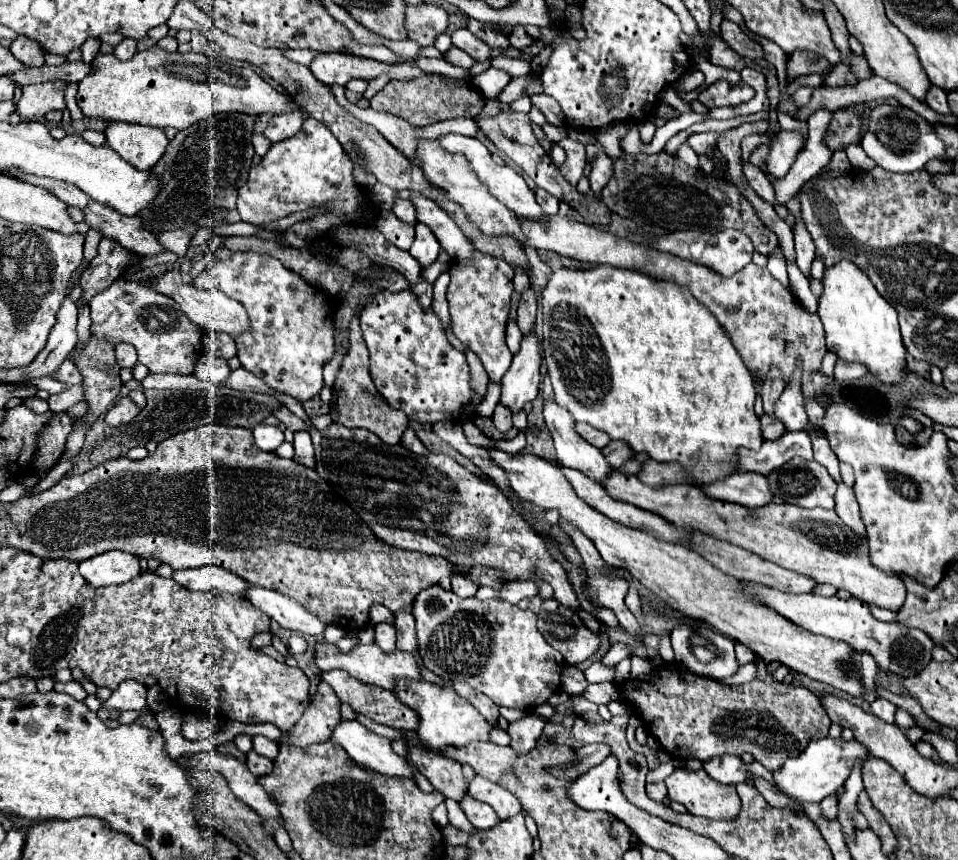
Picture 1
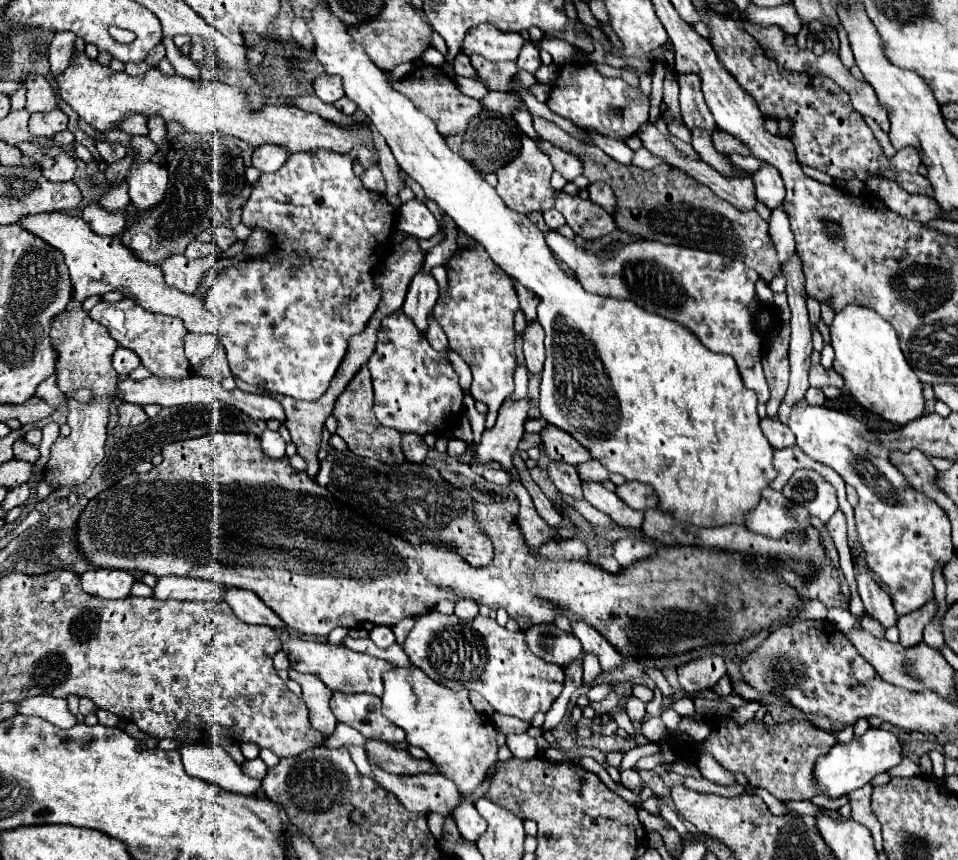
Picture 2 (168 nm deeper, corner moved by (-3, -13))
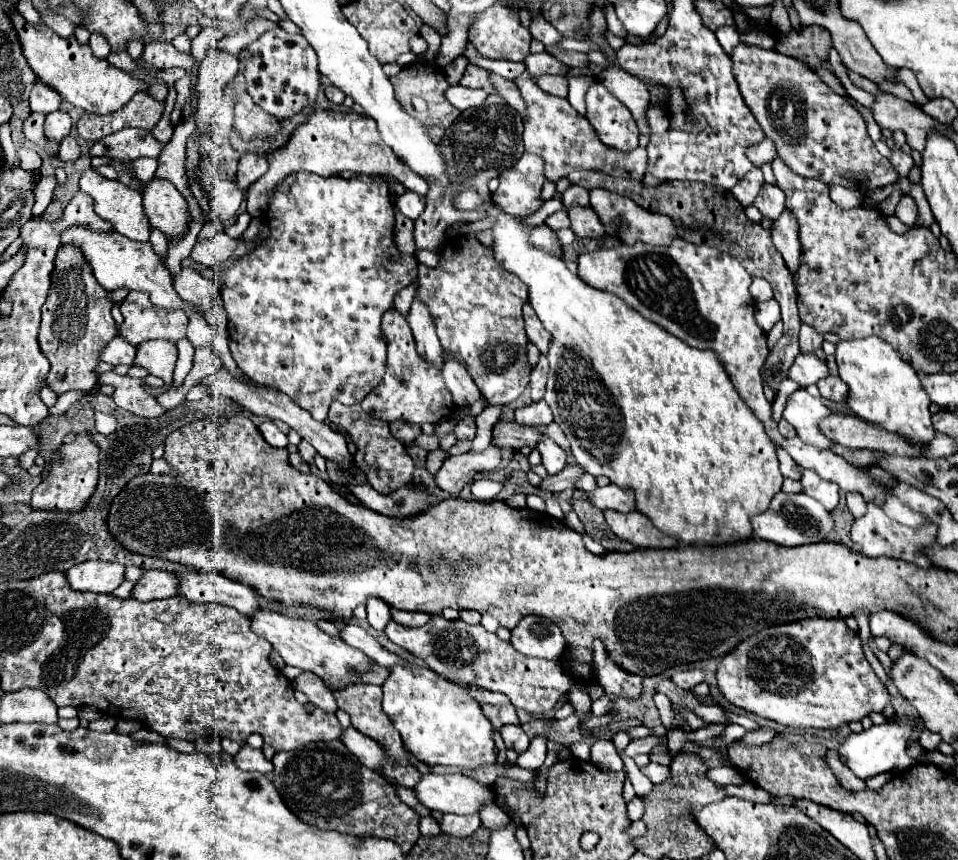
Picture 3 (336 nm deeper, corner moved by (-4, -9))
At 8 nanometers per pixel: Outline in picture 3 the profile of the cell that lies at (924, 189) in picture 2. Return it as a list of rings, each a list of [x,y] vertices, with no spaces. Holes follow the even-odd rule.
[[[739,44],[733,50],[731,60],[733,60],[733,74],[747,108],[757,118],[757,124],[761,126],[765,136],[775,144],[779,158],[795,174],[803,178],[817,178],[827,186],[839,184],[845,188],[855,188],[861,190],[863,194],[893,184],[897,174],[889,164],[889,160],[885,162],[885,158],[877,152],[873,140],[867,134],[863,116],[845,98],[837,96],[807,64],[791,56],[779,54],[775,50],[763,50],[759,46],[749,46],[749,44]]]

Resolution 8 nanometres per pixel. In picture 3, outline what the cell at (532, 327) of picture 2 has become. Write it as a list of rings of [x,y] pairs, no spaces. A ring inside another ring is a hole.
[[[541,356],[539,358],[539,364],[533,368],[531,372],[531,398],[533,402],[539,402],[545,394],[545,384],[547,384],[547,372],[549,372],[549,362],[547,362],[547,356]]]

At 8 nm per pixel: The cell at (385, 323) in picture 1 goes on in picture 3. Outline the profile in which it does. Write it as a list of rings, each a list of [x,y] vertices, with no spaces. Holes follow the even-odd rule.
[[[391,310],[383,316],[381,328],[387,342],[387,370],[381,384],[375,390],[371,390],[367,398],[361,402],[361,408],[375,418],[383,418],[383,420],[399,418],[415,424],[425,424],[425,422],[437,424],[449,414],[453,414],[455,406],[449,390],[445,388],[441,372],[437,372],[429,362],[425,362],[417,354],[415,340],[407,320],[397,310]]]

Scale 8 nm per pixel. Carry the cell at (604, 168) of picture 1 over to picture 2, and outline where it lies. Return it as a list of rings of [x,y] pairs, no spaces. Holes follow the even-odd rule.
[[[594,182],[588,186],[590,192],[590,200],[598,206],[602,206],[606,212],[614,212],[614,194],[612,188],[606,182]]]

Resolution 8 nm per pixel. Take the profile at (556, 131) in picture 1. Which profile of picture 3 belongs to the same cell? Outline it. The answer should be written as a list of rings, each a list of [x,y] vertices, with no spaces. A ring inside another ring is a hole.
[[[473,64],[467,66],[467,70],[465,70],[465,74],[463,74],[463,78],[461,78],[459,84],[465,86],[465,88],[481,88],[487,94],[495,92],[493,84],[489,82],[489,72],[483,70],[483,68],[479,68],[479,66],[473,66]]]

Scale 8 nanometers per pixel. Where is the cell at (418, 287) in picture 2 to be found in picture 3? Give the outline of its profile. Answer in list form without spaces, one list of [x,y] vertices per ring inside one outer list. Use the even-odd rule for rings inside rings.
[[[415,300],[411,304],[411,312],[407,316],[407,322],[413,330],[413,338],[417,342],[417,352],[423,354],[423,358],[427,358],[427,362],[433,362],[433,366],[437,366],[437,370],[441,370],[443,348],[441,348],[439,338],[435,334],[435,324],[429,314],[429,308],[423,302]]]

